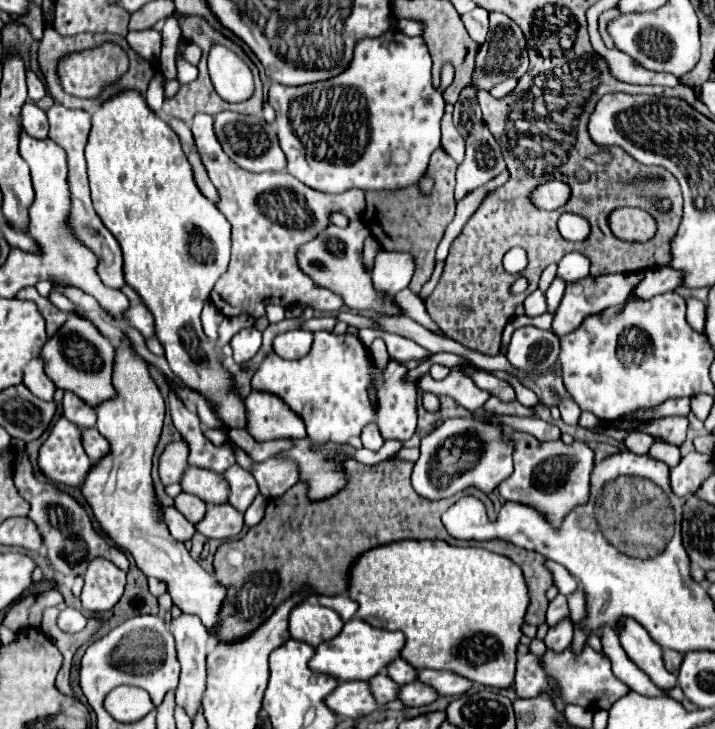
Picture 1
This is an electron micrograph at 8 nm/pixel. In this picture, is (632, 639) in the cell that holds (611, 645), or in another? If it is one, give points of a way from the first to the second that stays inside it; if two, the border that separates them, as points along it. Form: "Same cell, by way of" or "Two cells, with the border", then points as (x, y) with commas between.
Two cells, with the border (618, 635), (621, 646), (627, 653), (627, 656), (649, 676), (655, 686), (666, 691)

